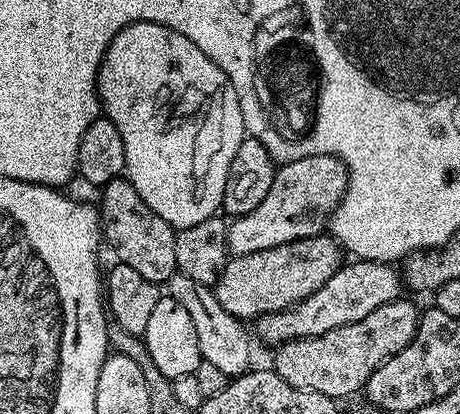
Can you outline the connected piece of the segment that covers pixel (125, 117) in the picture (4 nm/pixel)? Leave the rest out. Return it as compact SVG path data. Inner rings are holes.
M131 22L119 30L117 36L113 36L113 40L107 46L107 51L103 54L97 75L99 101L102 113L111 121L113 128L121 132L121 144L125 144L125 164L127 165L125 177L133 184L133 188L137 188L137 196L141 196L141 200L145 200L145 204L149 204L149 208L153 208L153 212L157 212L161 220L174 226L176 231L193 228L193 224L201 224L201 220L216 217L220 213L219 205L224 205L227 197L229 168L233 164L233 156L237 156L237 148L241 148L245 137L245 106L237 98L236 87L233 78L221 72L218 61L212 55L203 52L197 44L193 44L189 36L181 36L181 32L156 22Z

